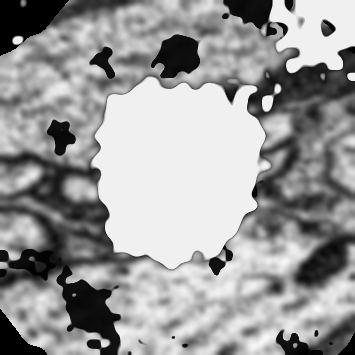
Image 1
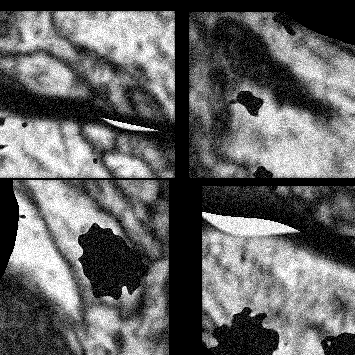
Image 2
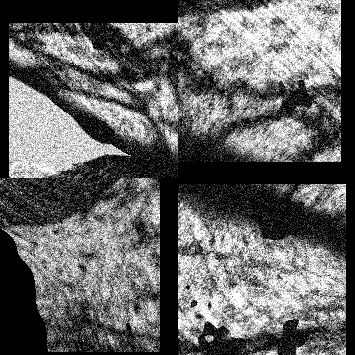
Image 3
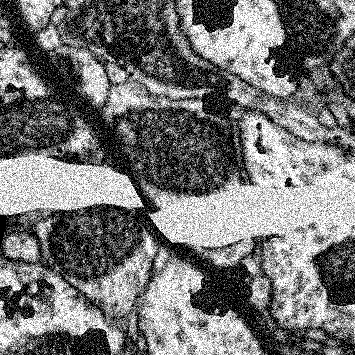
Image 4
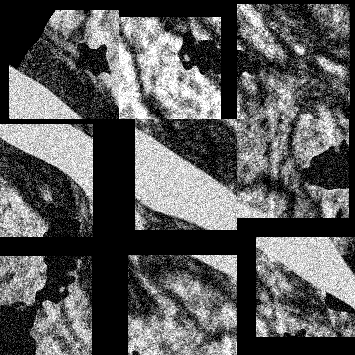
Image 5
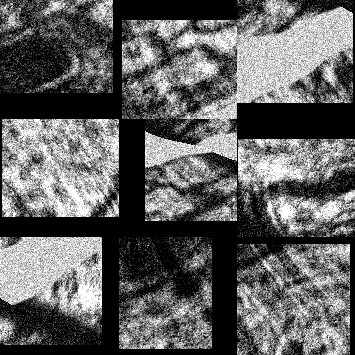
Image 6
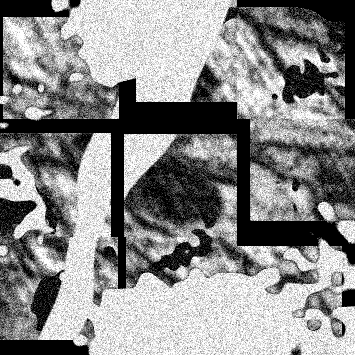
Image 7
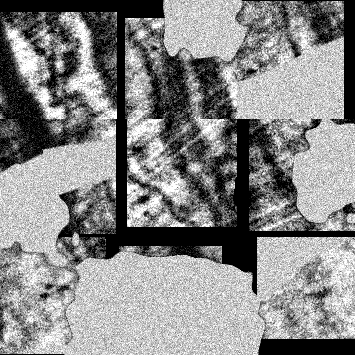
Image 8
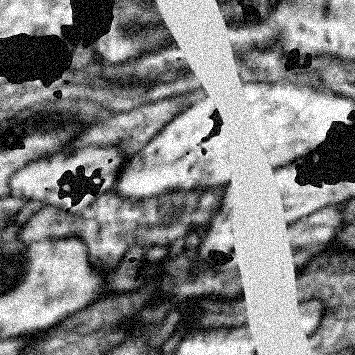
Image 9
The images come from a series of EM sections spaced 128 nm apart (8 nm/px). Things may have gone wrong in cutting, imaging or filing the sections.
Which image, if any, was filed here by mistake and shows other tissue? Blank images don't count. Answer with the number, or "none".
4

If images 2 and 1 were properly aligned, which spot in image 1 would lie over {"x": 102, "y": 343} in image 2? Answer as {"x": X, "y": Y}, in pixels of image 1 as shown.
{"x": 280, "y": 141}

